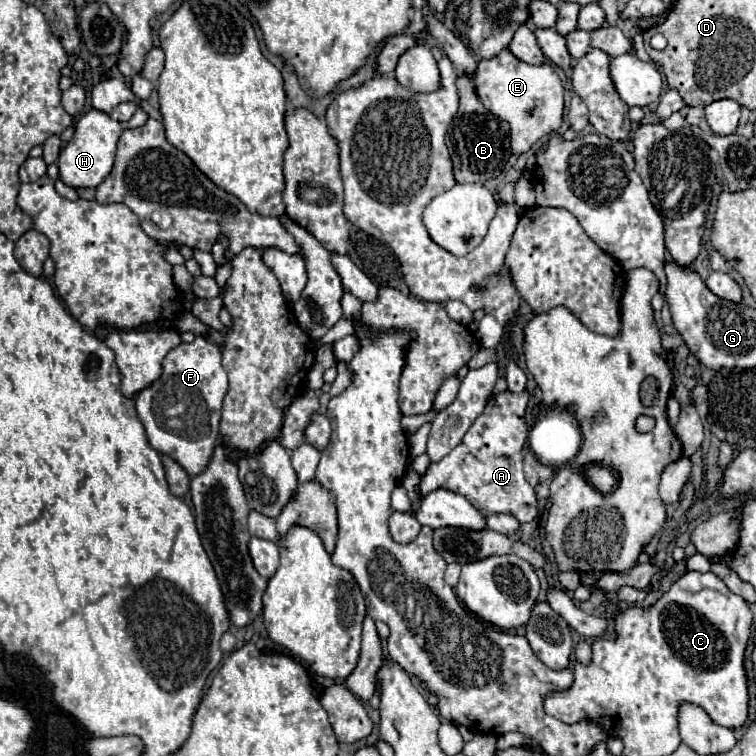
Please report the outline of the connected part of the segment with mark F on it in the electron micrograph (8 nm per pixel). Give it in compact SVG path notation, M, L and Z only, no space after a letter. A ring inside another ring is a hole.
M206 339L180 343L166 355L162 367L160 379L134 397L136 411L150 445L158 453L172 457L186 473L190 473L190 477L194 477L208 467L220 437L220 409L228 391L226 369L220 363L220 349Z

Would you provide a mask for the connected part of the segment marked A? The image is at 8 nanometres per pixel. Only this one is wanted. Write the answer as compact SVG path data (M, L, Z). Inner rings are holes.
M502 391L490 397L484 413L474 421L464 441L456 445L446 457L430 463L426 475L420 481L420 495L430 491L448 489L464 495L482 515L508 513L520 523L528 523L538 515L538 503L534 487L526 481L522 471L522 449L528 439L528 425L524 421L530 393Z

